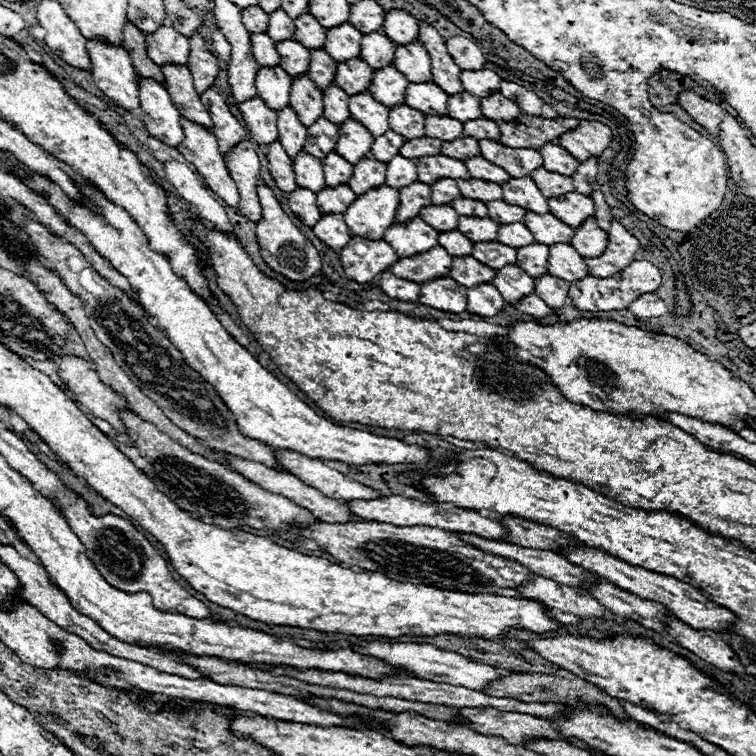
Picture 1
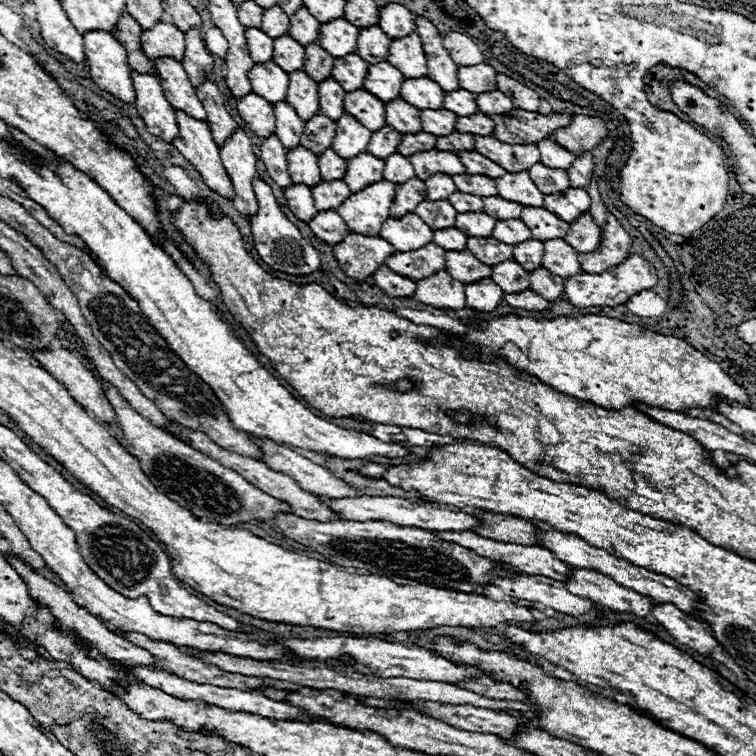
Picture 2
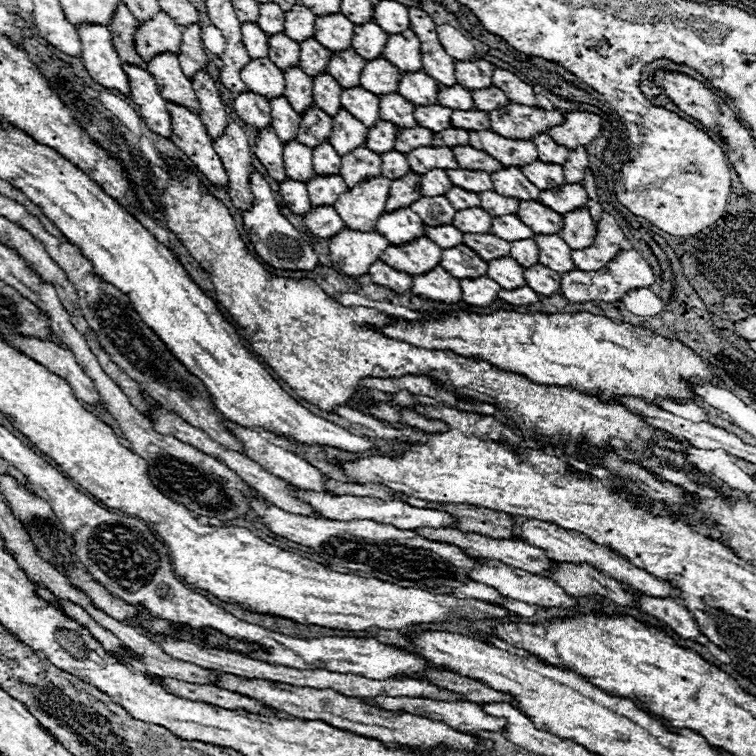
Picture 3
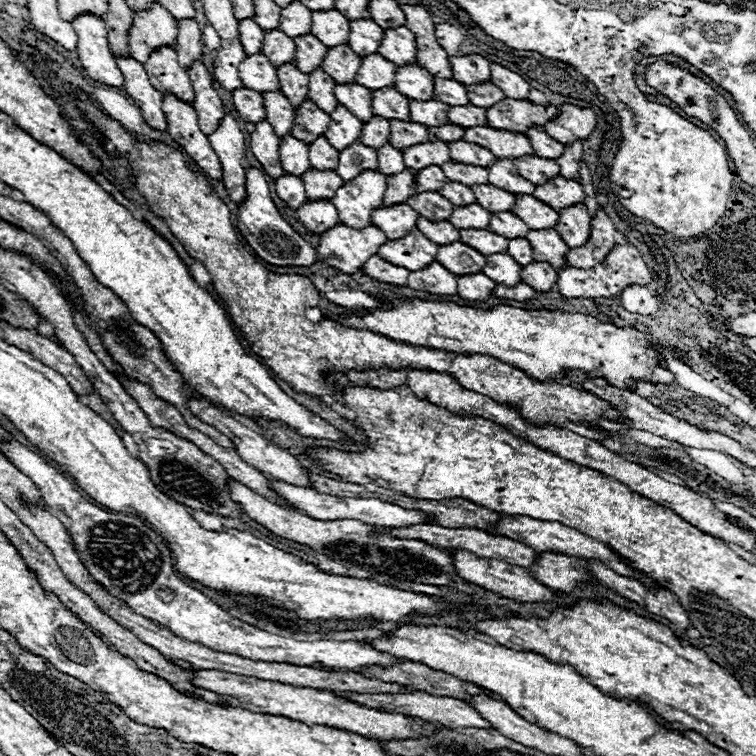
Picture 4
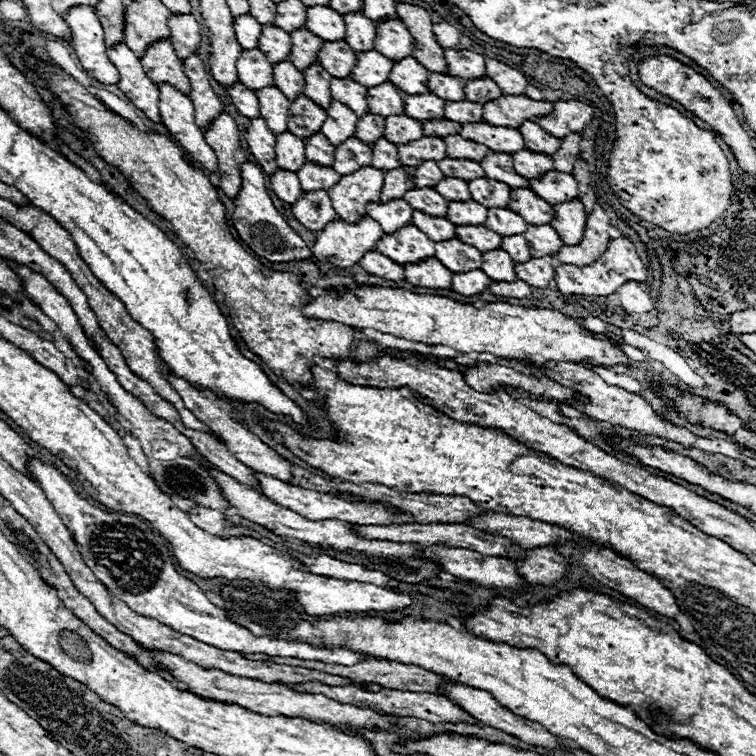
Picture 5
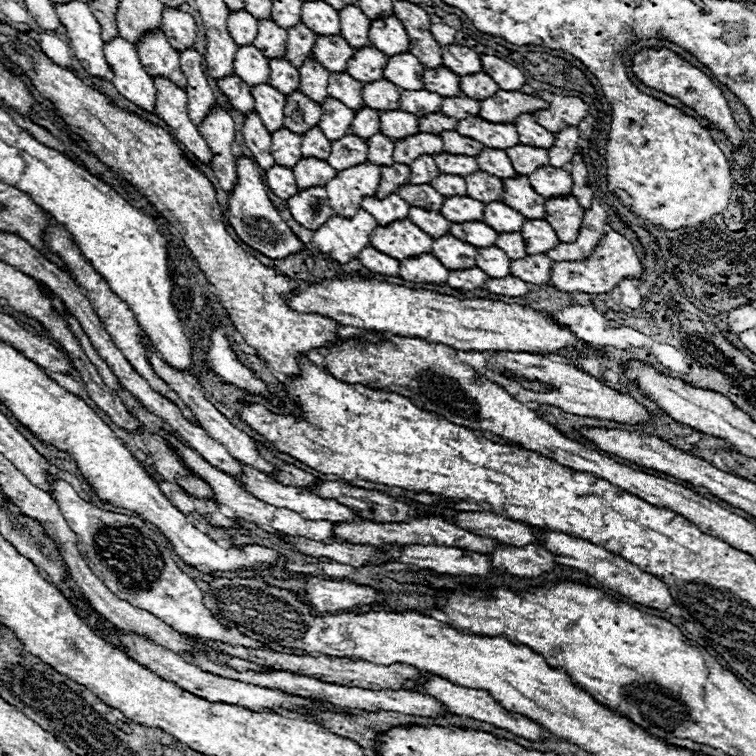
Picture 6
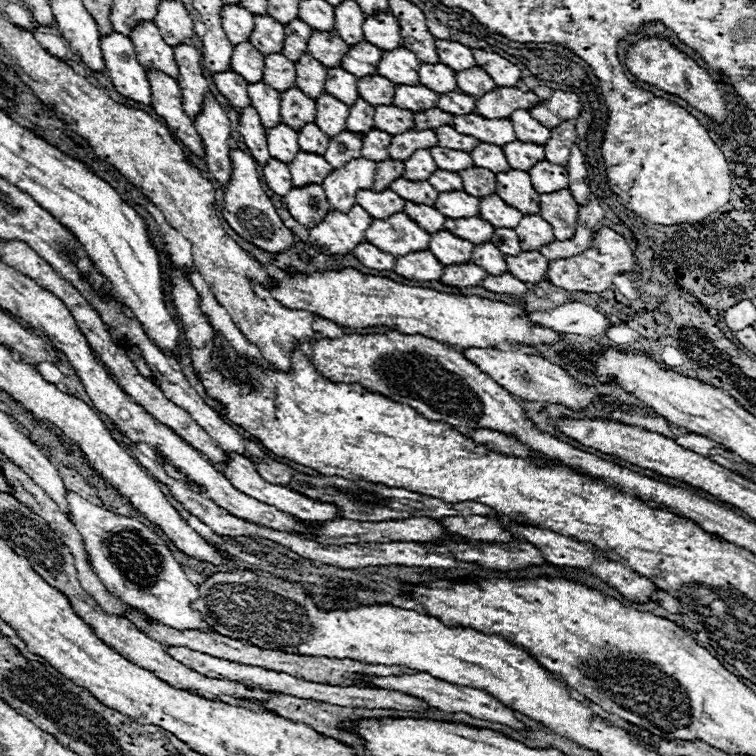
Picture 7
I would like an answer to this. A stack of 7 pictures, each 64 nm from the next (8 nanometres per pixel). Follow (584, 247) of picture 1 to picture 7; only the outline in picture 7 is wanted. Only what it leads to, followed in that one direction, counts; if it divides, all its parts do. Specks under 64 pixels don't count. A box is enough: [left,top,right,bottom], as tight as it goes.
[538,190,578,240]

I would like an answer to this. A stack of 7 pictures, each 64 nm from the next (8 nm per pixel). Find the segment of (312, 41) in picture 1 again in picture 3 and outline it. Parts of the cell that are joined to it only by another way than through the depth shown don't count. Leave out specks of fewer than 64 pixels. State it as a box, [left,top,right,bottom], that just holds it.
[284,4,314,42]

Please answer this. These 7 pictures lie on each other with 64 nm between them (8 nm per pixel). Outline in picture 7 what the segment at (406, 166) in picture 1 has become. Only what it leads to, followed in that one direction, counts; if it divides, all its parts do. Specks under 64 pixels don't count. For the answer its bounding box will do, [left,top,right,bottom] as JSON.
[360,128,392,162]

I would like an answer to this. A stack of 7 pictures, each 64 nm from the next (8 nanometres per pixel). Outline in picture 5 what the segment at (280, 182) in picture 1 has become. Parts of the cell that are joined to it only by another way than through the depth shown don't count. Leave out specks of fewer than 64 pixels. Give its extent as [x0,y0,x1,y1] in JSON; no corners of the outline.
[244,118,278,174]

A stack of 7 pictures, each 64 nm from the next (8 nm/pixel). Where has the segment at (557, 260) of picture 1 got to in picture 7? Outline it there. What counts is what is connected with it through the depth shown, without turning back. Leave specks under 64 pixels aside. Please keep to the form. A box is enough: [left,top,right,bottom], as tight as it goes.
[514,214,554,250]

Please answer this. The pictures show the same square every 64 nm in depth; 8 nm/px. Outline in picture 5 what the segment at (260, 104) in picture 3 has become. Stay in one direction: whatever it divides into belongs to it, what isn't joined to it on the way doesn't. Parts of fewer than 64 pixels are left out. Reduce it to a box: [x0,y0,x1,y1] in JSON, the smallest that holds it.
[226,82,260,118]

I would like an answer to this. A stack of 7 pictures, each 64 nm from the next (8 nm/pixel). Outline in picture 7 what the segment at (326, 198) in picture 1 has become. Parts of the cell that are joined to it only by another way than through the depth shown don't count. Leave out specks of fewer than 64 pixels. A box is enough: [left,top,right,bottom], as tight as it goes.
[288,152,332,186]

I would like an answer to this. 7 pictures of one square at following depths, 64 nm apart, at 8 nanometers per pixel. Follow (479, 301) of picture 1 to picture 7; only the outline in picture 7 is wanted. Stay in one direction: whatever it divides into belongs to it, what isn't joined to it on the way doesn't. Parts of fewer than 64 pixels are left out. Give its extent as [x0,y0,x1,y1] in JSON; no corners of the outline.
[440,262,486,288]

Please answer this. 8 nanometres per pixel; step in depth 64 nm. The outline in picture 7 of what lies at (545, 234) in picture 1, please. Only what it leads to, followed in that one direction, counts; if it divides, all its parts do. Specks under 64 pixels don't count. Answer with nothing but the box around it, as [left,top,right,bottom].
[496,168,540,214]

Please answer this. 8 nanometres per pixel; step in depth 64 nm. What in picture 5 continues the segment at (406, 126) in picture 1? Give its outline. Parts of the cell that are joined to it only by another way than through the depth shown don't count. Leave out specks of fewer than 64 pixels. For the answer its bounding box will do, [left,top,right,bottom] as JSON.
[366,82,404,116]

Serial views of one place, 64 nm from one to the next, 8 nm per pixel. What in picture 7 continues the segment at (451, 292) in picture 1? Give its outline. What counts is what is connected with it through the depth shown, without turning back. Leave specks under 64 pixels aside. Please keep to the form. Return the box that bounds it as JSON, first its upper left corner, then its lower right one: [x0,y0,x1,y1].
[394,250,442,282]

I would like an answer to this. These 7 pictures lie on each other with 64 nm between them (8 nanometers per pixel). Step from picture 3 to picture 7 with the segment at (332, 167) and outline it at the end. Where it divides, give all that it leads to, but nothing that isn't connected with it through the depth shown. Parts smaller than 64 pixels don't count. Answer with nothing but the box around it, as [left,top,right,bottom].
[298,122,328,154]

